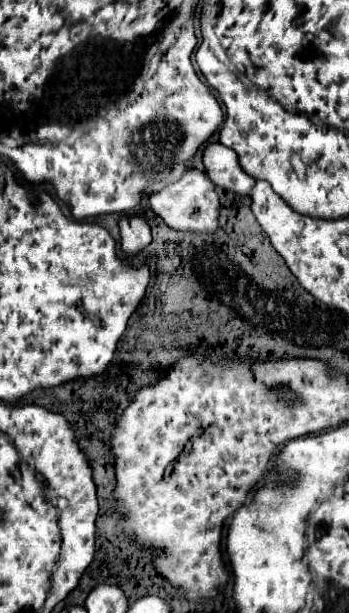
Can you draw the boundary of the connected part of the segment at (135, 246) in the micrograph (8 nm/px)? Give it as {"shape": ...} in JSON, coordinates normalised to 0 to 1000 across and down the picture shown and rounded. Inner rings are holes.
{"shape":[[[350,351],[344,383],[350,383],[355,413],[378,416],[407,409],[430,396],[430,367],[401,351]]]}

